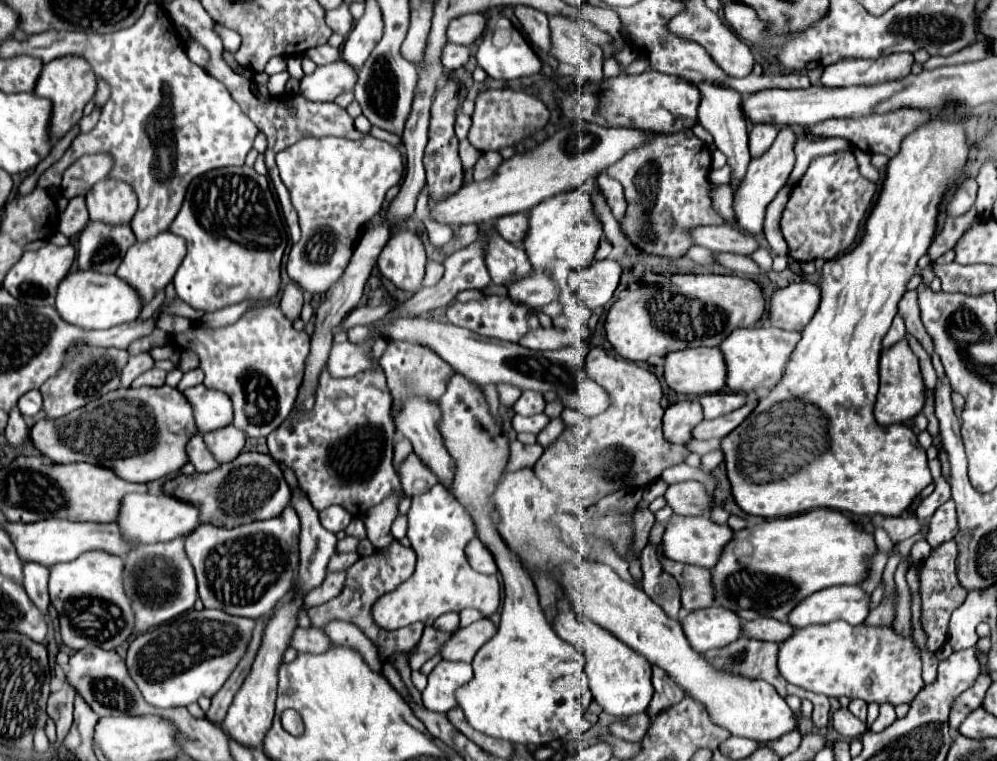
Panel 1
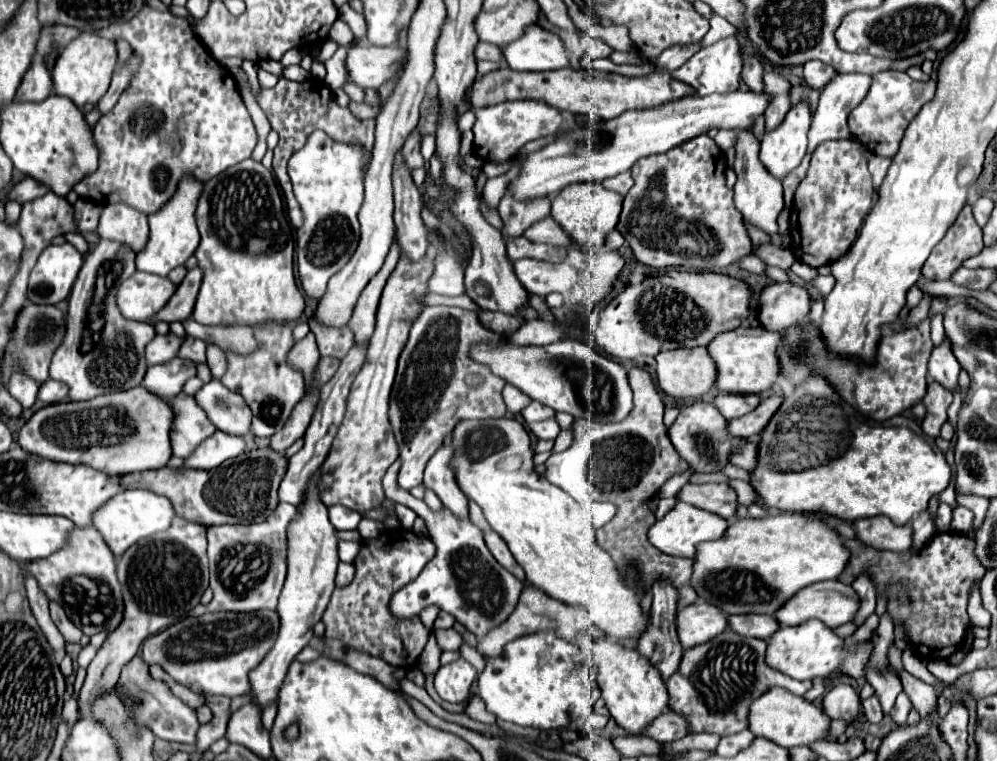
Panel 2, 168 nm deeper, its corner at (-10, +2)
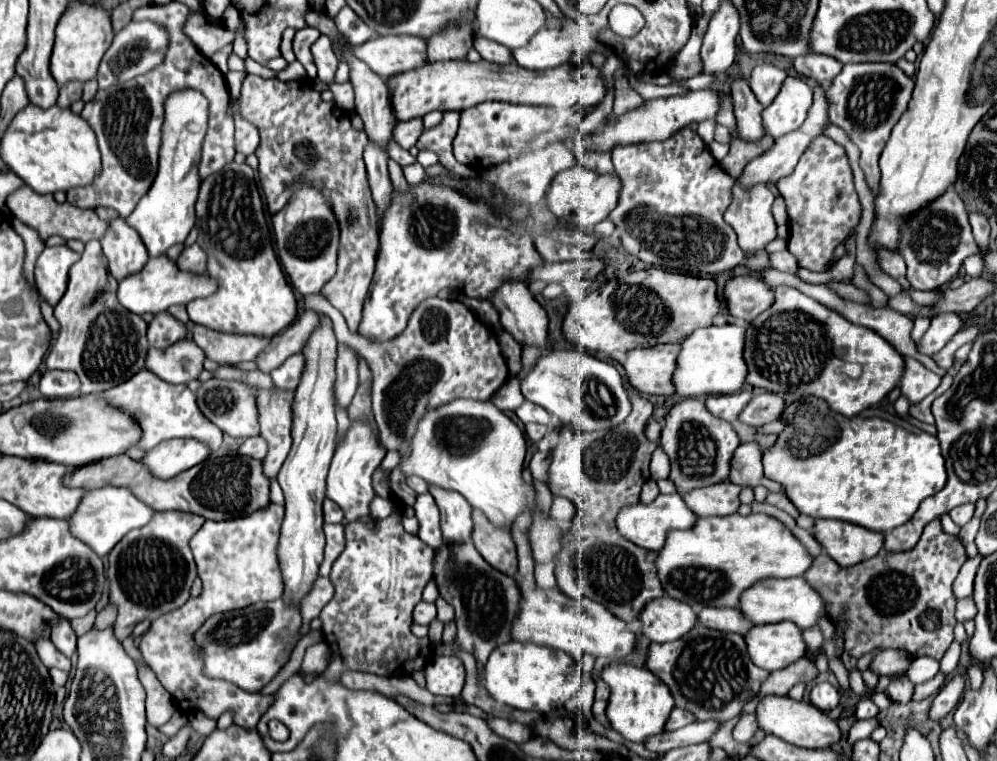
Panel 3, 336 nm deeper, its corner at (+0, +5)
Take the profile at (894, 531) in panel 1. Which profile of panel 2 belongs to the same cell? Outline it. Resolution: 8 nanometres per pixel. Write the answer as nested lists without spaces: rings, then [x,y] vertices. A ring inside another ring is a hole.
[[[874,516],[874,520],[856,520],[854,528],[864,544],[880,550],[904,552],[912,546],[912,524],[906,524],[906,528],[898,528],[884,516]]]

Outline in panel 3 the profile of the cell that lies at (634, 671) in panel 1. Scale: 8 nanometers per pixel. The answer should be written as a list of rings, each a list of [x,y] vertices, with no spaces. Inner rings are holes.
[[[628,663],[606,667],[602,679],[610,685],[610,703],[606,715],[614,731],[618,731],[626,741],[632,743],[646,743],[648,737],[664,733],[664,725],[670,717],[670,711],[674,709],[674,699],[664,681],[660,681],[646,667],[638,669]]]

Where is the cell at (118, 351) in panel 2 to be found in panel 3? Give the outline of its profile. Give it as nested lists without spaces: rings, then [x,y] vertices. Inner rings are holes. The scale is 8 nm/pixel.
[[[96,239],[88,241],[80,261],[76,261],[70,269],[70,281],[68,281],[68,289],[66,289],[64,297],[54,307],[54,315],[60,321],[62,329],[60,329],[56,343],[52,343],[52,347],[44,359],[48,369],[70,369],[70,371],[74,371],[82,381],[82,389],[80,389],[82,395],[100,393],[100,391],[106,391],[114,385],[120,385],[144,367],[144,355],[148,353],[146,321],[140,315],[130,313],[128,309],[124,309],[120,305],[120,301],[116,297],[116,289],[118,289],[118,283],[108,271],[108,261],[102,253],[100,241],[96,241]]]

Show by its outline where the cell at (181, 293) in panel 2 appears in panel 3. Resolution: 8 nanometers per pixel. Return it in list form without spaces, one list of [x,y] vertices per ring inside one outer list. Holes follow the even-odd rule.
[[[194,243],[190,247],[184,247],[184,251],[178,257],[178,267],[184,271],[194,271],[194,273],[202,273],[206,271],[206,253]]]

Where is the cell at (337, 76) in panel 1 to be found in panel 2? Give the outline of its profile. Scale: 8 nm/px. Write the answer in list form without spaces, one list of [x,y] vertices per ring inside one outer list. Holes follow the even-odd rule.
[[[352,46],[346,56],[346,82],[360,86],[362,90],[380,88],[386,80],[390,80],[404,62],[406,54],[398,46]]]

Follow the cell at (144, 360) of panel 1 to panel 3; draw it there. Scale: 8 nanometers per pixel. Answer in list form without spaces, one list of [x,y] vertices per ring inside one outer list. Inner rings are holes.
[[[168,311],[158,313],[148,323],[148,341],[150,341],[150,347],[166,349],[172,343],[184,339],[186,331],[188,331],[186,325],[182,321],[178,321],[176,317],[172,317]]]

